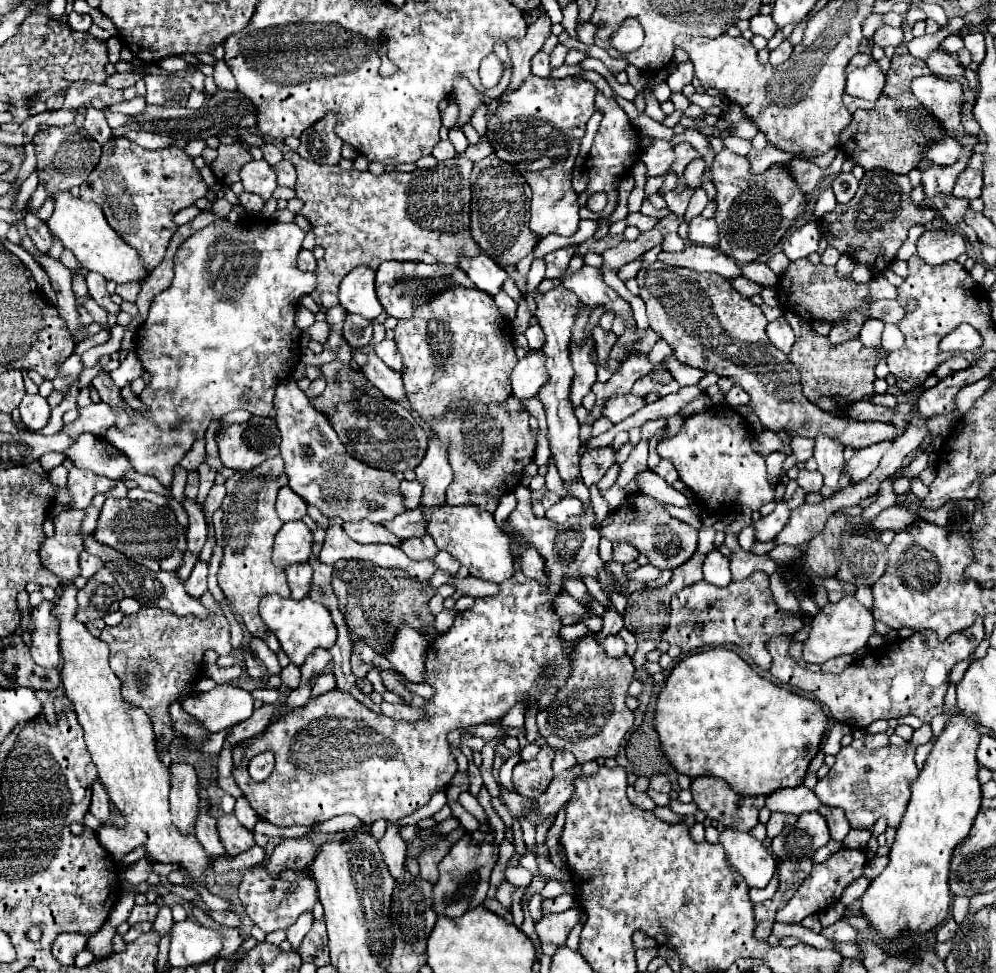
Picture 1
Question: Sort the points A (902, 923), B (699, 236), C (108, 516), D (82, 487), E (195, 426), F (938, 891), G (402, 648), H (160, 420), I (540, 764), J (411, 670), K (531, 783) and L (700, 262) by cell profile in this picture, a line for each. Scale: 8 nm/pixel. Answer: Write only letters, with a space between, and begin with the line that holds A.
A F
B
C
D
E H
G J
I K
L

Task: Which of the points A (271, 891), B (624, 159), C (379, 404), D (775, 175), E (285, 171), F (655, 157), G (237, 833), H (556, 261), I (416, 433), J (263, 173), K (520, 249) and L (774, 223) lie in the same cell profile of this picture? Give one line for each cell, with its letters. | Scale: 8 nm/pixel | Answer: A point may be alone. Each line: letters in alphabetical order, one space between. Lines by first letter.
A
B
C I
D L
E
F
G
H
J
K

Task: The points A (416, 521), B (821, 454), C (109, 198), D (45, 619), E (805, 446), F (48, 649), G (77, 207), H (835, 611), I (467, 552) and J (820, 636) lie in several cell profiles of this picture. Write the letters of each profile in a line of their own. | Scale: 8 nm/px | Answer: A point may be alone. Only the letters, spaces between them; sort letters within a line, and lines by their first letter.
A
B
C
D F
E
G
H J
I

